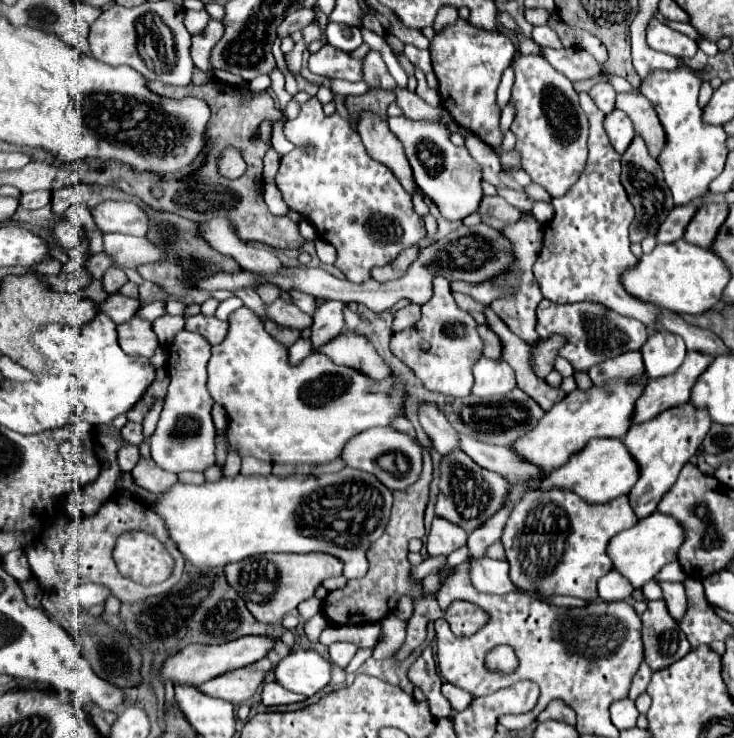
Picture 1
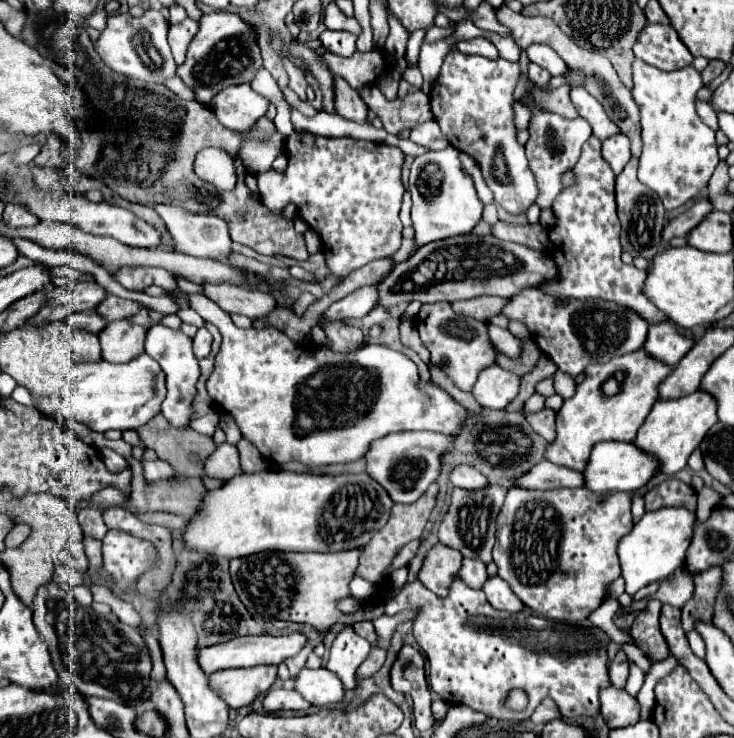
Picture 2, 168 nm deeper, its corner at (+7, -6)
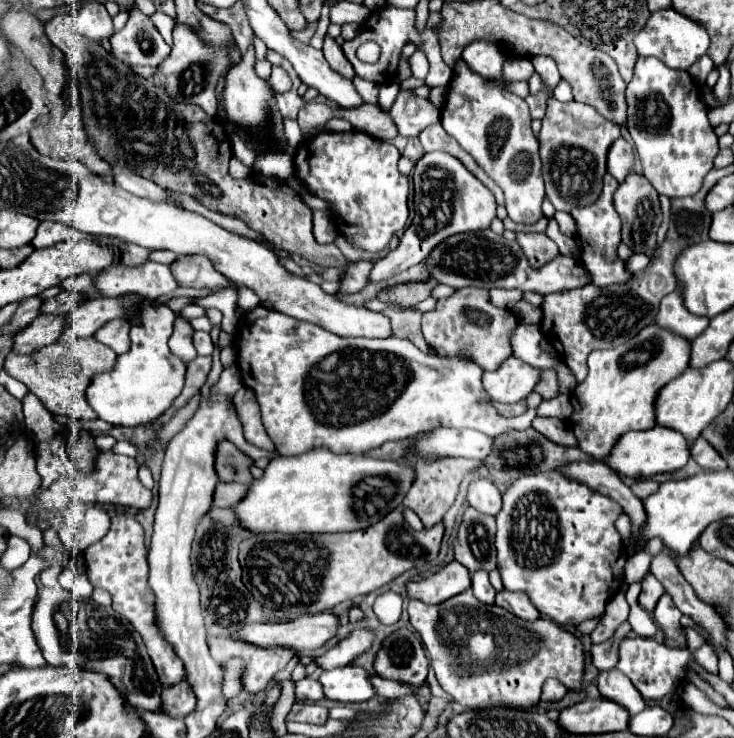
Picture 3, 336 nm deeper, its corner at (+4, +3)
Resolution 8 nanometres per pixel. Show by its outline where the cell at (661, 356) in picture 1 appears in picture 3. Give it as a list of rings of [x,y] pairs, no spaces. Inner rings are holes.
[[[674,290],[662,300],[660,312],[656,314],[656,324],[692,342],[708,328],[708,318],[696,318],[694,314],[688,314],[688,310],[684,310],[684,304],[680,302],[680,290]]]

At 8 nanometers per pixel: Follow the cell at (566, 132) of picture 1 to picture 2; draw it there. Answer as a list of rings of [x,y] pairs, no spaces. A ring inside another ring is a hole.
[[[529,107],[533,111],[533,119],[529,125],[529,141],[525,145],[529,167],[537,179],[539,185],[539,197],[537,205],[539,209],[551,207],[555,197],[561,193],[561,175],[565,171],[571,171],[581,155],[581,145],[591,137],[591,127],[585,119],[565,119],[555,113],[539,111],[537,107]]]

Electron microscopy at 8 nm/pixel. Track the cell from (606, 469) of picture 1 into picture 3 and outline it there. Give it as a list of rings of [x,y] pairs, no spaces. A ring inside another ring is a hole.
[[[654,426],[646,432],[626,432],[622,434],[616,444],[612,446],[610,454],[604,458],[604,462],[622,476],[630,478],[648,478],[662,472],[674,472],[680,470],[690,458],[690,446],[684,442],[684,436],[676,430]]]

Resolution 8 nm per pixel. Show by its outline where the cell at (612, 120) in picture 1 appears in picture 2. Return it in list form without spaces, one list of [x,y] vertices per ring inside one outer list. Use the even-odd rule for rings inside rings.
[[[619,133],[615,137],[609,137],[603,141],[603,149],[601,149],[603,159],[611,165],[613,173],[619,175],[623,171],[623,167],[629,163],[631,153],[629,153],[629,139]]]

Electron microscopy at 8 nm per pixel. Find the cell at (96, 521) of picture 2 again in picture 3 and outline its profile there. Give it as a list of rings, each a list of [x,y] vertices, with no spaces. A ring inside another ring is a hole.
[[[90,506],[86,510],[86,520],[84,520],[84,528],[80,530],[78,536],[78,550],[86,550],[90,544],[98,542],[102,536],[106,536],[106,532],[110,530],[110,516],[106,514],[106,510],[98,508],[98,506]]]

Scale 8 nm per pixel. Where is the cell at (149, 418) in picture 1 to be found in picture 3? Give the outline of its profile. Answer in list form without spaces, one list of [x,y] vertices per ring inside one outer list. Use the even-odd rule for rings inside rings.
[[[118,441],[112,448],[112,452],[115,454],[126,455],[134,458],[138,454],[136,447],[127,441]]]

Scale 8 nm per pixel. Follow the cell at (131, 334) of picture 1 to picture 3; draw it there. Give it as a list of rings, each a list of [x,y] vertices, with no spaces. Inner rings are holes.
[[[118,318],[118,320],[110,320],[110,322],[106,322],[94,336],[102,342],[102,344],[106,344],[106,346],[110,346],[116,354],[124,354],[126,350],[128,350],[128,346],[130,346],[130,324],[128,324],[128,320],[124,320],[124,318]]]

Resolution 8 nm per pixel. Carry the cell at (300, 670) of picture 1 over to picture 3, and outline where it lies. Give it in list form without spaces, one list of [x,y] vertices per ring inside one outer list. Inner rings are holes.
[[[348,664],[334,670],[324,670],[320,680],[324,696],[336,702],[362,702],[376,696],[364,668]]]

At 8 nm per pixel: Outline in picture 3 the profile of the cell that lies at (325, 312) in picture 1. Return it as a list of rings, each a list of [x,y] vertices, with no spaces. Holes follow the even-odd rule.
[[[426,152],[414,166],[412,174],[414,184],[414,212],[412,224],[406,228],[398,248],[390,250],[382,260],[378,260],[370,272],[368,282],[376,284],[388,280],[416,264],[420,264],[430,250],[440,244],[444,238],[460,232],[476,232],[490,226],[496,216],[494,194],[466,170],[460,160],[446,152]]]

